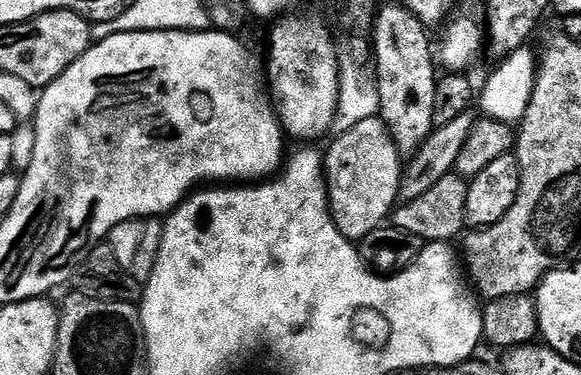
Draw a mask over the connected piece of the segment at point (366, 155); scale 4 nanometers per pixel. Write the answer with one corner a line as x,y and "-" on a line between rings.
382,117
352,123
346,134
333,142
325,158
329,169
330,195
339,217
339,224
353,240
365,240
390,221
398,205
403,181
403,162
397,151
394,131

